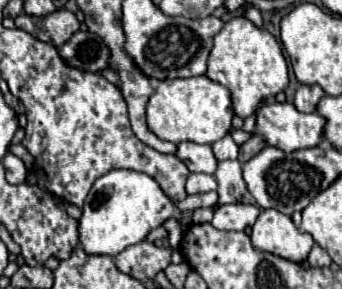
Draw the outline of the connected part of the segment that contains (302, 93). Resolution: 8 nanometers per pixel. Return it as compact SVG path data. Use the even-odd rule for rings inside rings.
M300 85L294 95L294 105L302 113L314 113L318 101L324 97L322 87L318 85Z

